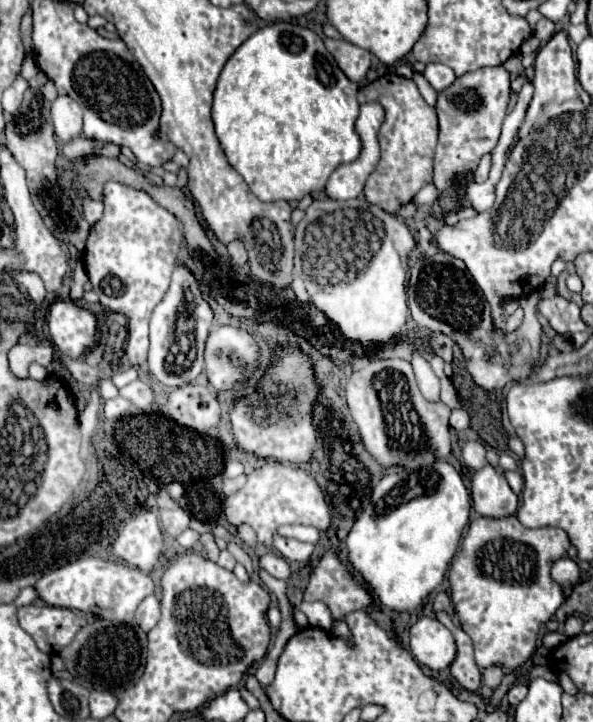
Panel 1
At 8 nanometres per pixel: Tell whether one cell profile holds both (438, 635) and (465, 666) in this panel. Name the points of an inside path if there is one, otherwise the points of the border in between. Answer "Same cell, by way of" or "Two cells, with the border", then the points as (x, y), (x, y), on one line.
Two cells, with the border (448, 671), (451, 667), (451, 664), (453, 663), (453, 660), (455, 660), (457, 653), (455, 637), (453, 634)

